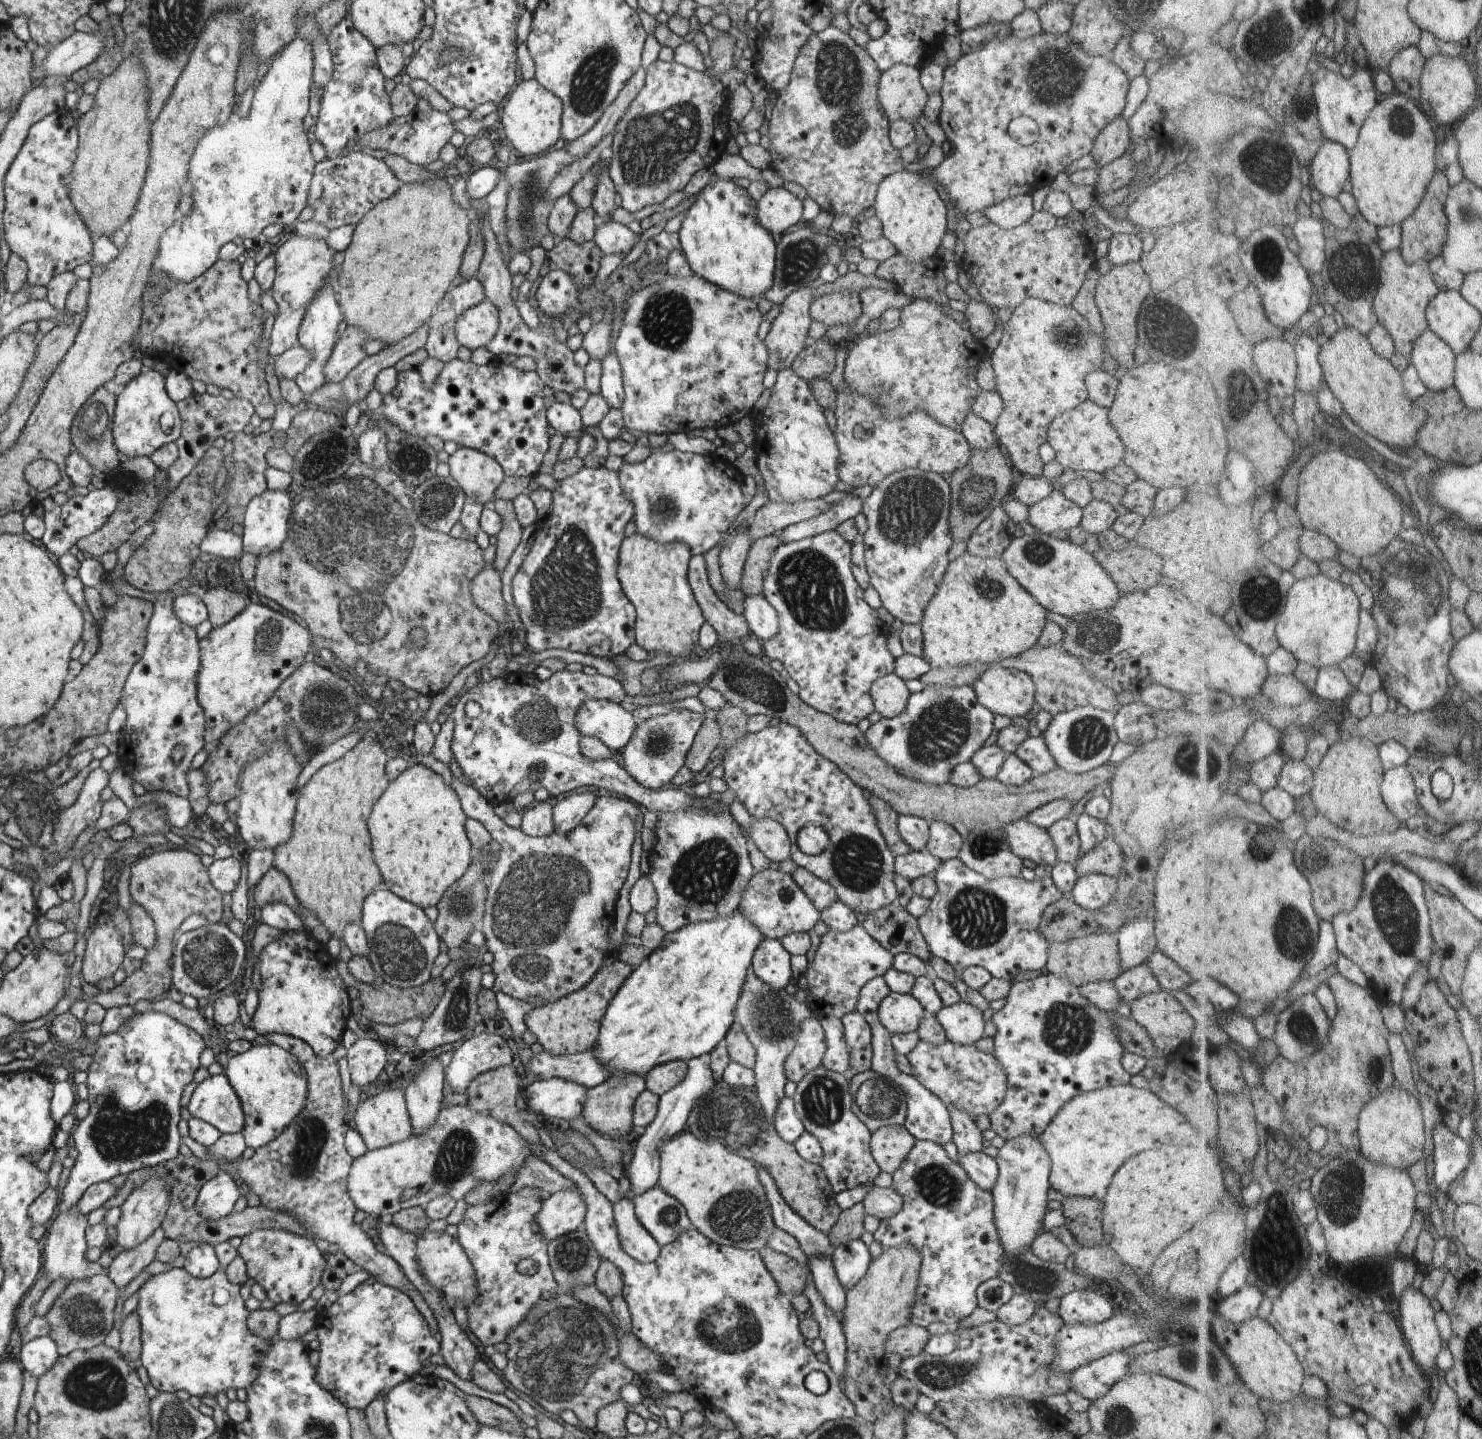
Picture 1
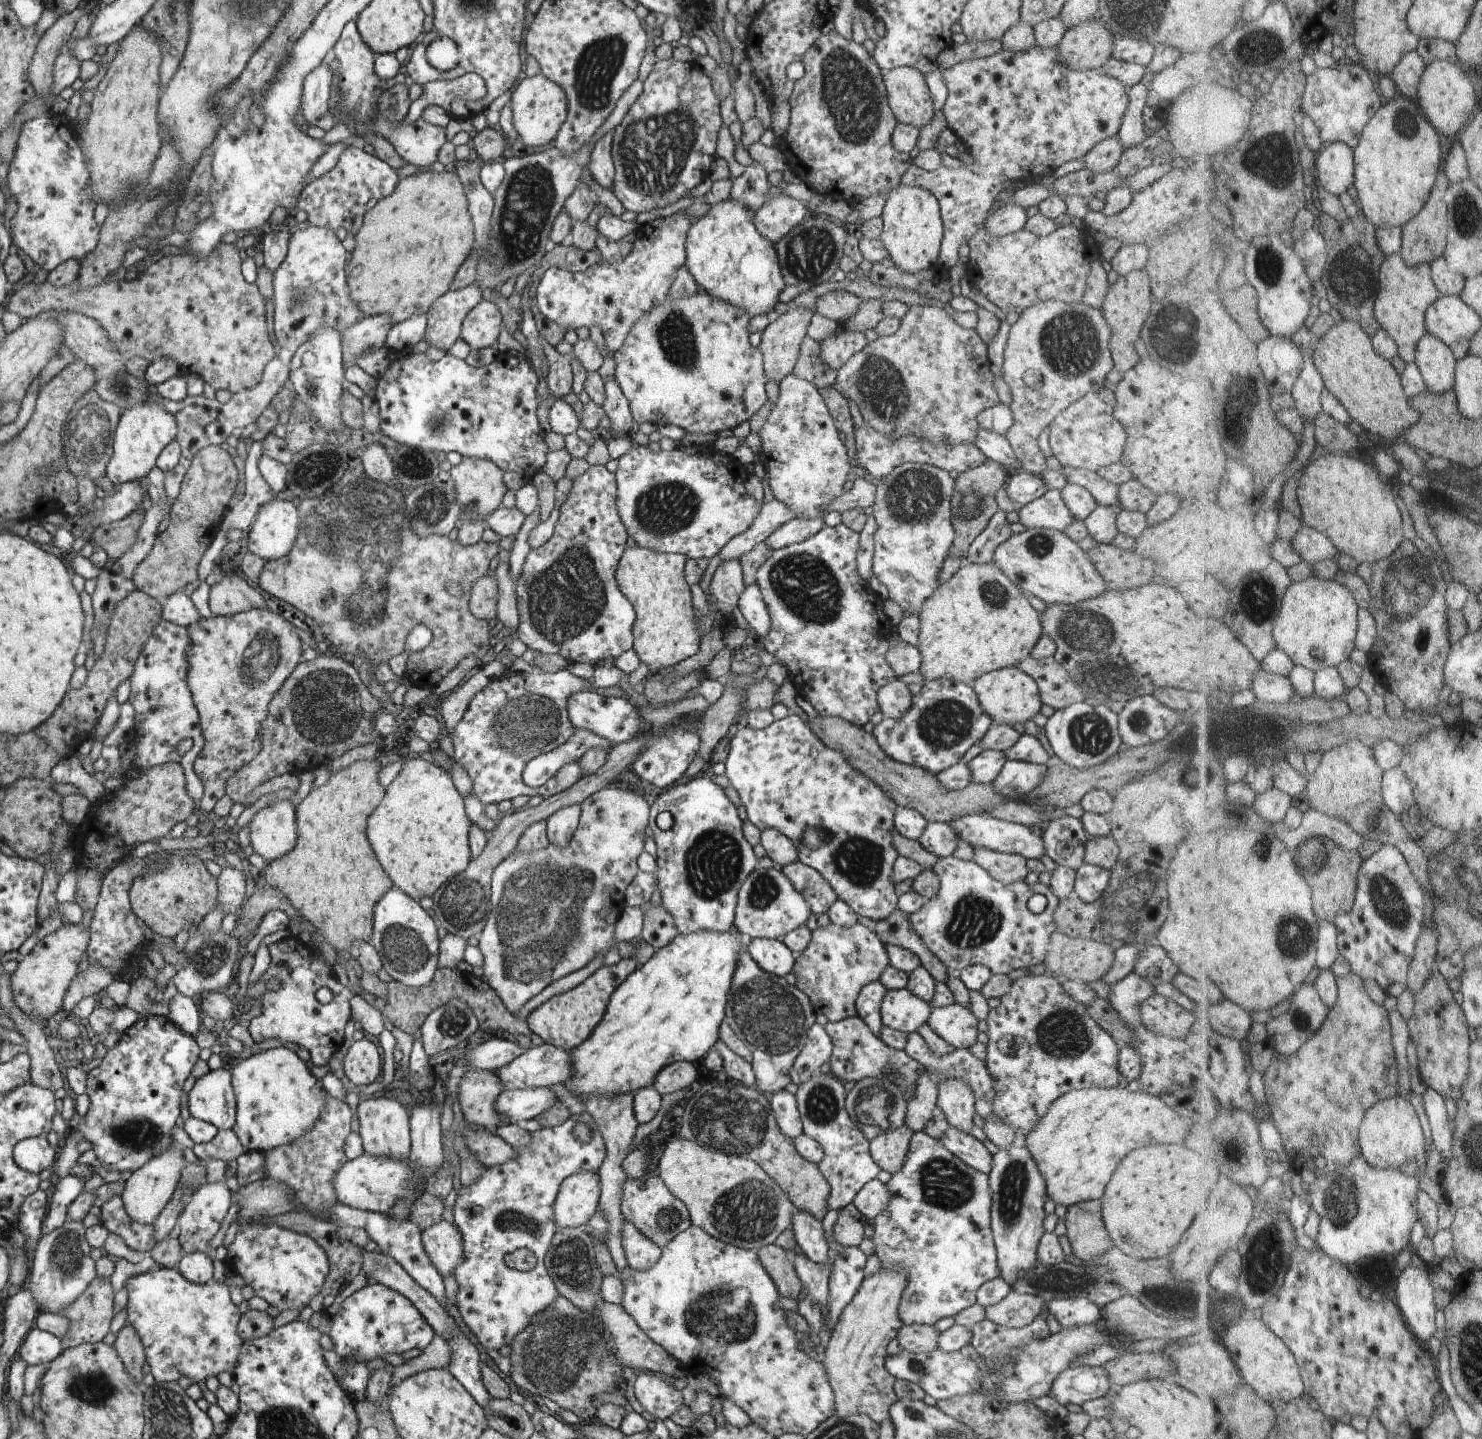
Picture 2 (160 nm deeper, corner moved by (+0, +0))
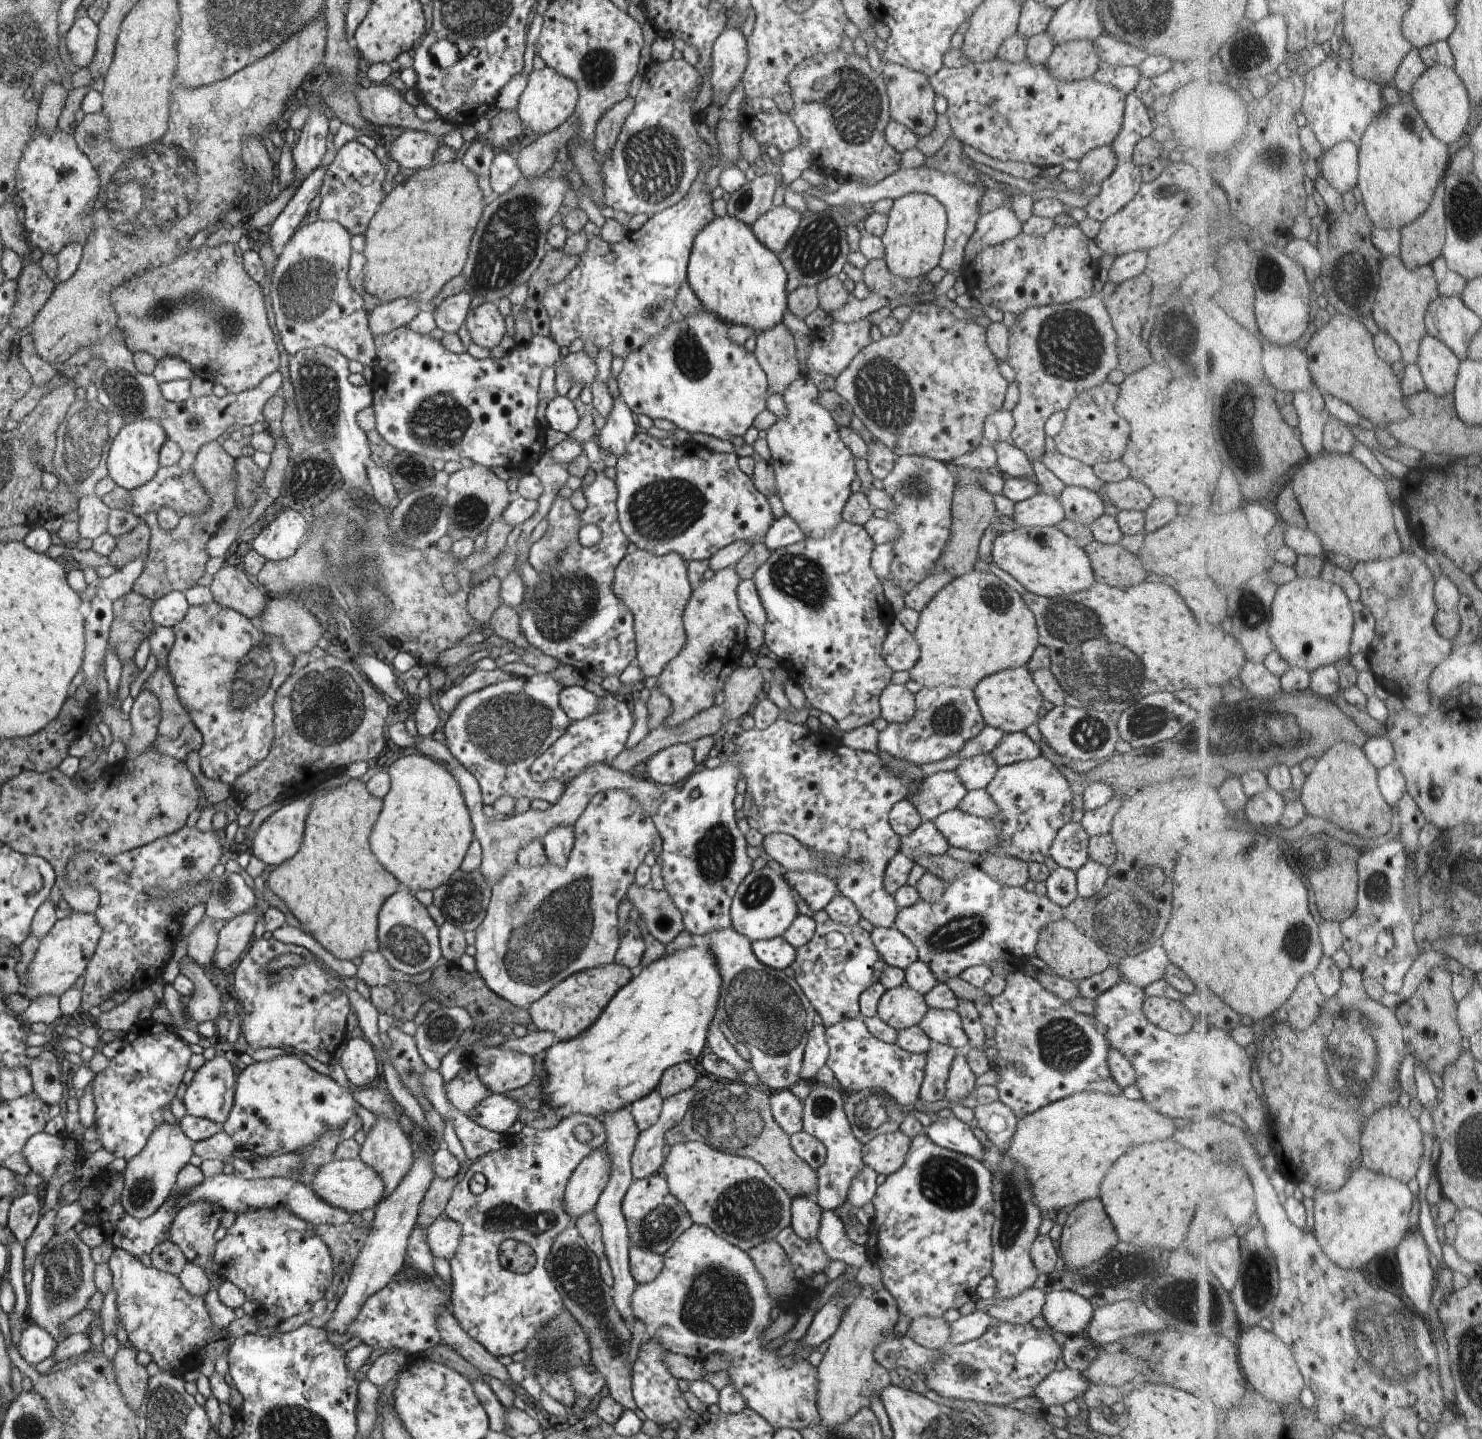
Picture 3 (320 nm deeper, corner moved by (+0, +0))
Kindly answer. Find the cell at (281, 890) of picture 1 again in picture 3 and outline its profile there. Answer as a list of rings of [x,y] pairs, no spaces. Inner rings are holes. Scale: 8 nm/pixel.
[[[257,906],[251,912],[244,912],[244,916],[236,916],[219,930],[217,953],[212,961],[219,972],[241,959],[250,947],[256,922],[260,919],[256,909]]]

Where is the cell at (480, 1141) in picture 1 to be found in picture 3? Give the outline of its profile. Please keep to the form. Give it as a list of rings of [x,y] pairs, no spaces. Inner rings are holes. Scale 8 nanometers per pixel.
[[[334,1159],[326,1167],[323,1167],[319,1174],[316,1175],[315,1182],[310,1187],[311,1190],[322,1200],[328,1202],[330,1206],[344,1210],[347,1215],[353,1213],[361,1213],[363,1210],[377,1207],[380,1202],[383,1202],[384,1180],[382,1176],[358,1159],[337,1160]]]

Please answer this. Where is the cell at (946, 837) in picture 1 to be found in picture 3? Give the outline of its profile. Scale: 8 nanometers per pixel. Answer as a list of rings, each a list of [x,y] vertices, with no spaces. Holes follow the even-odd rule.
[[[923,821],[914,832],[900,838],[899,852],[912,860],[924,854],[927,856],[946,854],[948,849],[948,842],[932,821]]]

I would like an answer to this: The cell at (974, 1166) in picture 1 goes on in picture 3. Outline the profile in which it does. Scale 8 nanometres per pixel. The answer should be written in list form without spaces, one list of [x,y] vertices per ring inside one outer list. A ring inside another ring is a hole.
[[[952,1113],[948,1118],[939,1117],[927,1128],[927,1136],[938,1146],[982,1161],[985,1148],[974,1136],[972,1128]]]

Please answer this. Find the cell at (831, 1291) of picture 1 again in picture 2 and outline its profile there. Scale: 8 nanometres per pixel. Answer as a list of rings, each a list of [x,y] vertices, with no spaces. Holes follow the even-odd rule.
[[[796,1210],[791,1228],[795,1242],[810,1261],[818,1265],[828,1262],[828,1239],[821,1220],[810,1216],[808,1212]]]

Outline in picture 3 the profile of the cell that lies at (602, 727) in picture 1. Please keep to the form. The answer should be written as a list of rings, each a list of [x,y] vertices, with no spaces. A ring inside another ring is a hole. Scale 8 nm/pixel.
[[[564,687],[560,692],[559,702],[562,711],[572,723],[602,712],[600,710],[600,698],[585,690],[584,687]]]

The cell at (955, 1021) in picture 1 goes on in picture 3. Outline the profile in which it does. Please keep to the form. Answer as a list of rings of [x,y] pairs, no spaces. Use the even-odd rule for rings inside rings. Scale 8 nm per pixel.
[[[929,1008],[918,1026],[931,1041],[952,1046],[958,1051],[966,1051],[969,1047],[970,1040],[964,1031],[962,1018],[955,1011]]]

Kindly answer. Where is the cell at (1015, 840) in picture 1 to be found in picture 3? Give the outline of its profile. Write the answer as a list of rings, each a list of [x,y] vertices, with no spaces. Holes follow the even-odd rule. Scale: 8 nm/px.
[[[958,807],[940,814],[933,824],[944,836],[949,847],[962,848],[984,854],[989,850],[1001,851],[999,830],[985,818],[965,814]]]

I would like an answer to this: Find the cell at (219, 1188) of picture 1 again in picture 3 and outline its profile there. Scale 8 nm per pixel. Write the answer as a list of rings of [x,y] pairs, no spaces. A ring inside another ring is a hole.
[[[194,1202],[177,1213],[169,1240],[174,1242],[189,1262],[212,1269],[218,1239],[215,1231],[221,1226],[223,1209],[212,1202]]]

